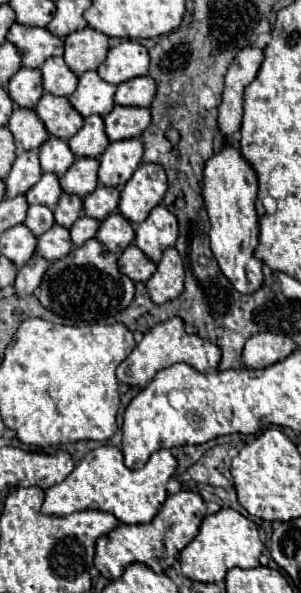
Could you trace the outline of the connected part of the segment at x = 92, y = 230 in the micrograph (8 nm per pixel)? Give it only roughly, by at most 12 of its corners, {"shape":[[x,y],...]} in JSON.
{"shape":[[80,216],[70,228],[70,242],[82,246],[96,236],[98,220]]}

